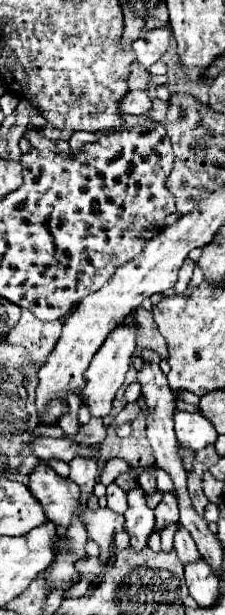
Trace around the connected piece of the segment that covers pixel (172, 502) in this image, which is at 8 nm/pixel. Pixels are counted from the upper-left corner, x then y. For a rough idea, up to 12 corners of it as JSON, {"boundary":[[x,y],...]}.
{"boundary":[[164,493],[162,503],[154,509],[156,531],[178,523],[176,497]]}

